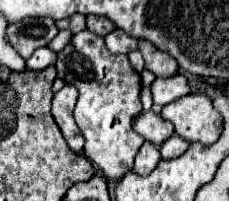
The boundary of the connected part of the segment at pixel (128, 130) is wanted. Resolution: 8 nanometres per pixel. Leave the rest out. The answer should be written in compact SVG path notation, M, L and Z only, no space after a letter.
M82 31L72 35L70 43L56 59L58 79L74 85L80 91L74 119L86 139L84 155L108 179L120 179L132 165L144 139L134 133L132 121L142 113L140 103L140 75L132 69L128 55L114 55L106 49L102 37Z

